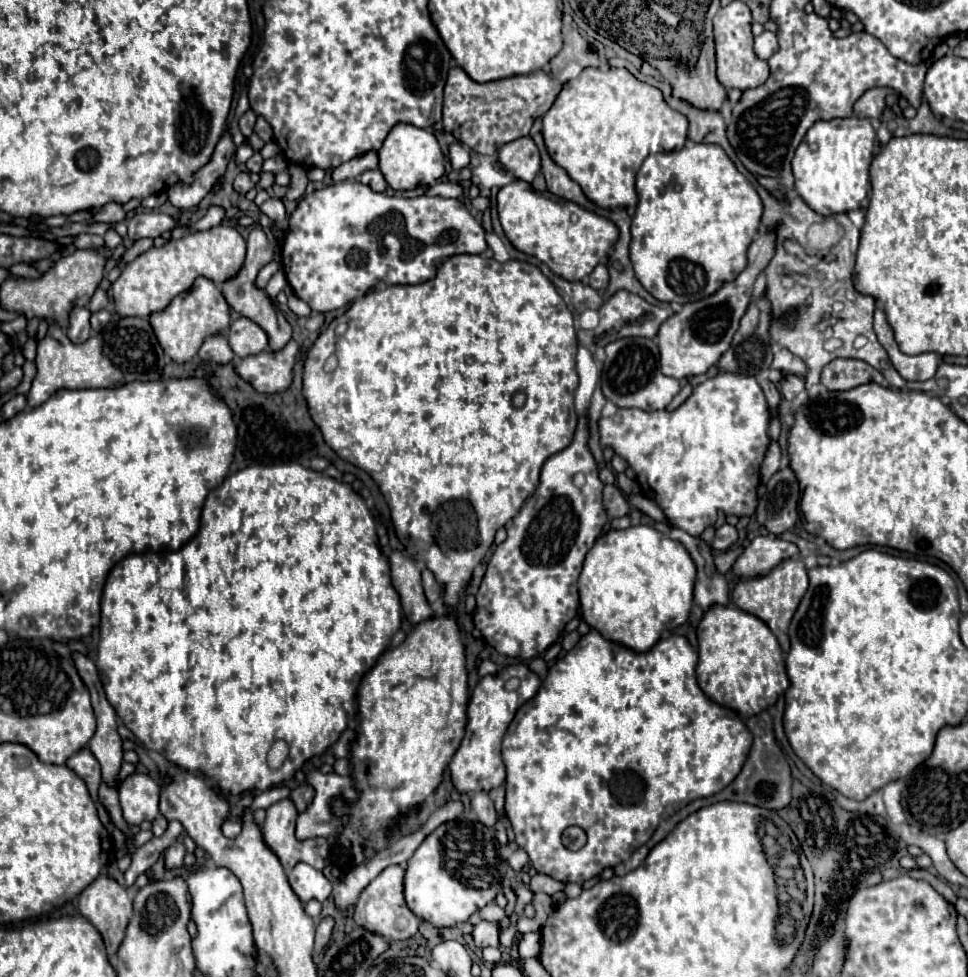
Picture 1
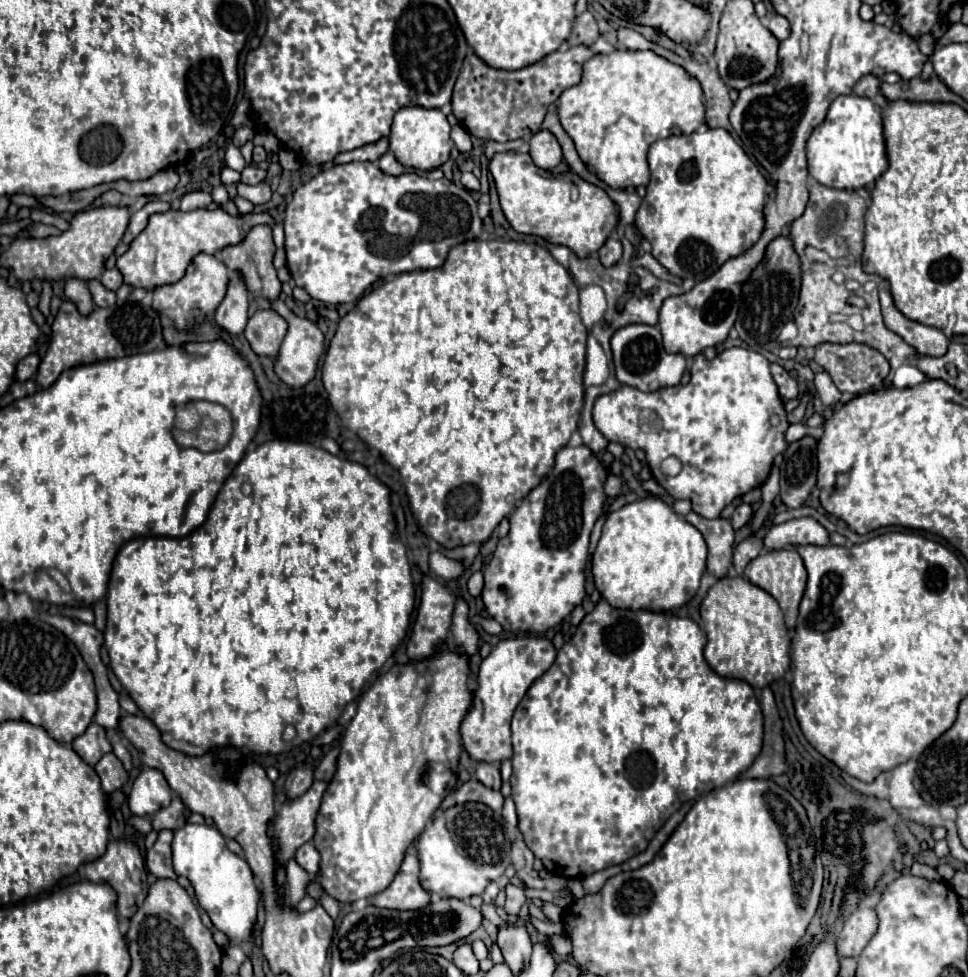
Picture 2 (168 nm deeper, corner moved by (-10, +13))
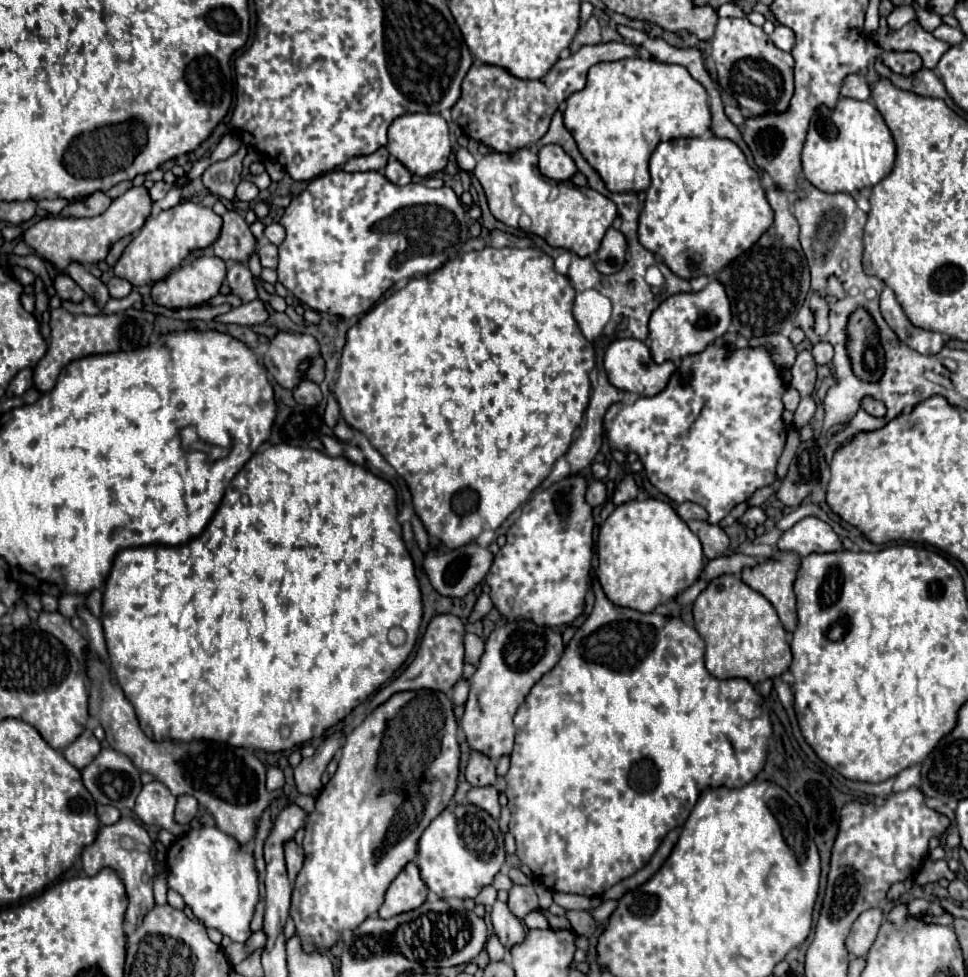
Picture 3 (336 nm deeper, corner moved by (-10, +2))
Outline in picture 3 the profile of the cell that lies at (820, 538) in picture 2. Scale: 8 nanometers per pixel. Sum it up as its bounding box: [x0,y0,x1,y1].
[777,517,843,557]

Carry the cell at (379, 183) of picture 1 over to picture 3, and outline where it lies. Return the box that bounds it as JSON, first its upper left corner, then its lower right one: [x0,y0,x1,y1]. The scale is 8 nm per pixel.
[385,159,411,185]

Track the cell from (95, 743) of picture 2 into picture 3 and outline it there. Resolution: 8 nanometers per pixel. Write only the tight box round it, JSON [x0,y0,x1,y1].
[65,729,101,769]

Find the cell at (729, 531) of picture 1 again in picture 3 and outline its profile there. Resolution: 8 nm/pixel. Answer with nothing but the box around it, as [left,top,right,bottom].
[741,507,765,529]

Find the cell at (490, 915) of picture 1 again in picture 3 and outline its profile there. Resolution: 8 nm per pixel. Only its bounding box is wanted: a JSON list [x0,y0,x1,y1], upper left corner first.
[475,885,497,907]

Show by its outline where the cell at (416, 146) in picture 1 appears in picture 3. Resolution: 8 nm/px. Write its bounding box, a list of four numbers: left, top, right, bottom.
[387,113,451,177]

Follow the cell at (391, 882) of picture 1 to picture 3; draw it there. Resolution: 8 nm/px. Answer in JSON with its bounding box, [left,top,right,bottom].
[379,861,427,919]

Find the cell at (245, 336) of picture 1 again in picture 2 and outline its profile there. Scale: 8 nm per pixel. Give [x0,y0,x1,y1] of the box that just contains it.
[245,308,287,358]

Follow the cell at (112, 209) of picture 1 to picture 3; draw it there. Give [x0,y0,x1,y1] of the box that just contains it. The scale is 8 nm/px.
[61,191,111,217]

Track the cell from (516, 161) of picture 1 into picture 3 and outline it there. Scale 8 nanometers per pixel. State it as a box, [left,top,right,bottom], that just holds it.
[539,145,577,181]

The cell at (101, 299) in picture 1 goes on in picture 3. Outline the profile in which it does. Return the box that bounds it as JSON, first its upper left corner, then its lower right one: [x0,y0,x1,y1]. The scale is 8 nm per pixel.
[107,277,131,297]

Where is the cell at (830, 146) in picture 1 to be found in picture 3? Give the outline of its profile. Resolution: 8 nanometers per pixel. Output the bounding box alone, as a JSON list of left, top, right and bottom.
[801,97,895,193]

